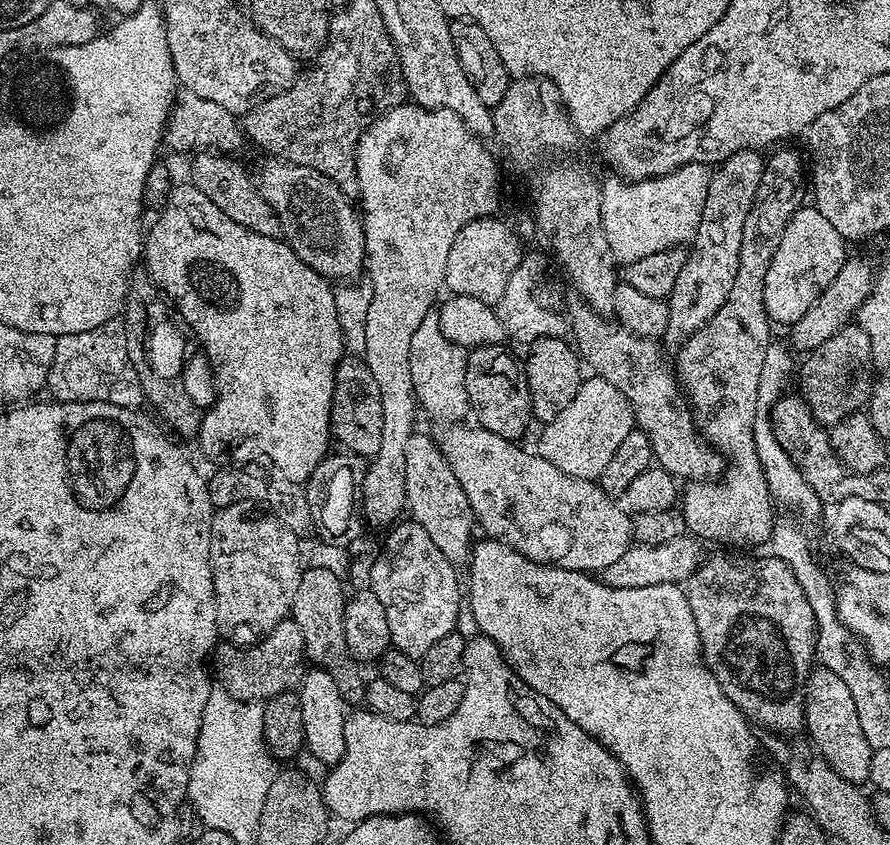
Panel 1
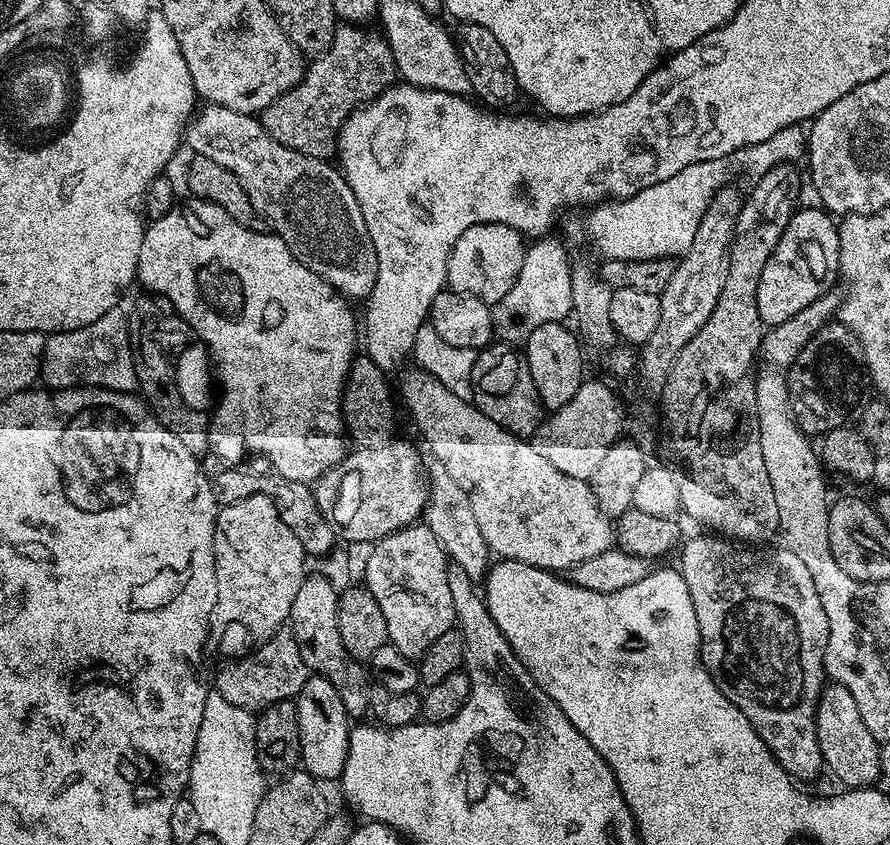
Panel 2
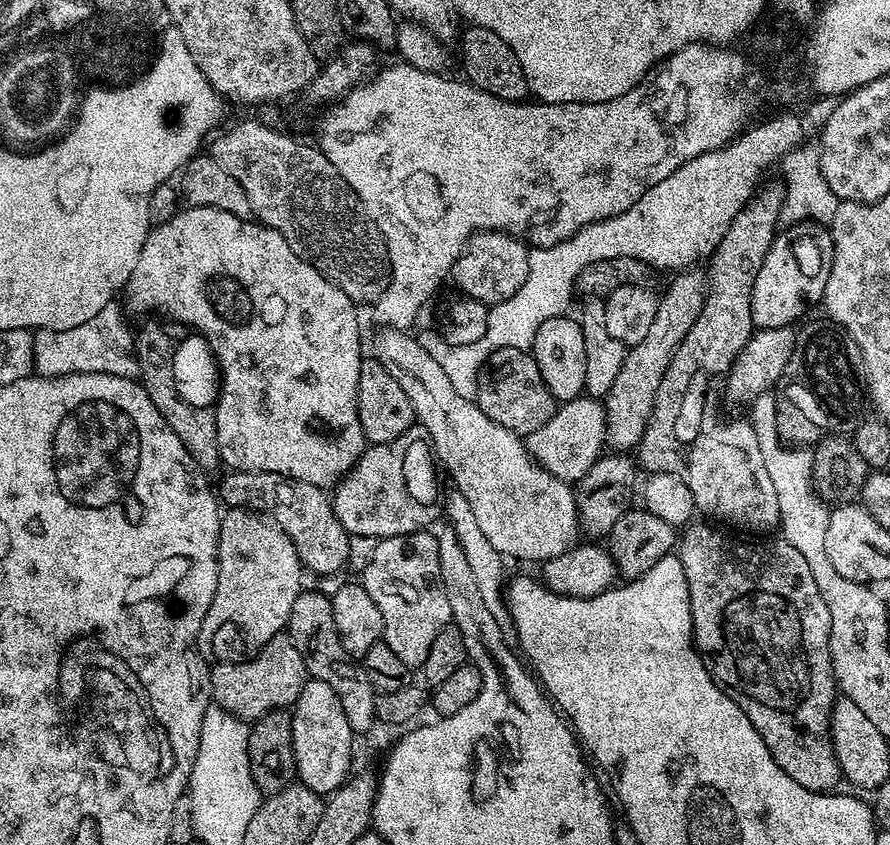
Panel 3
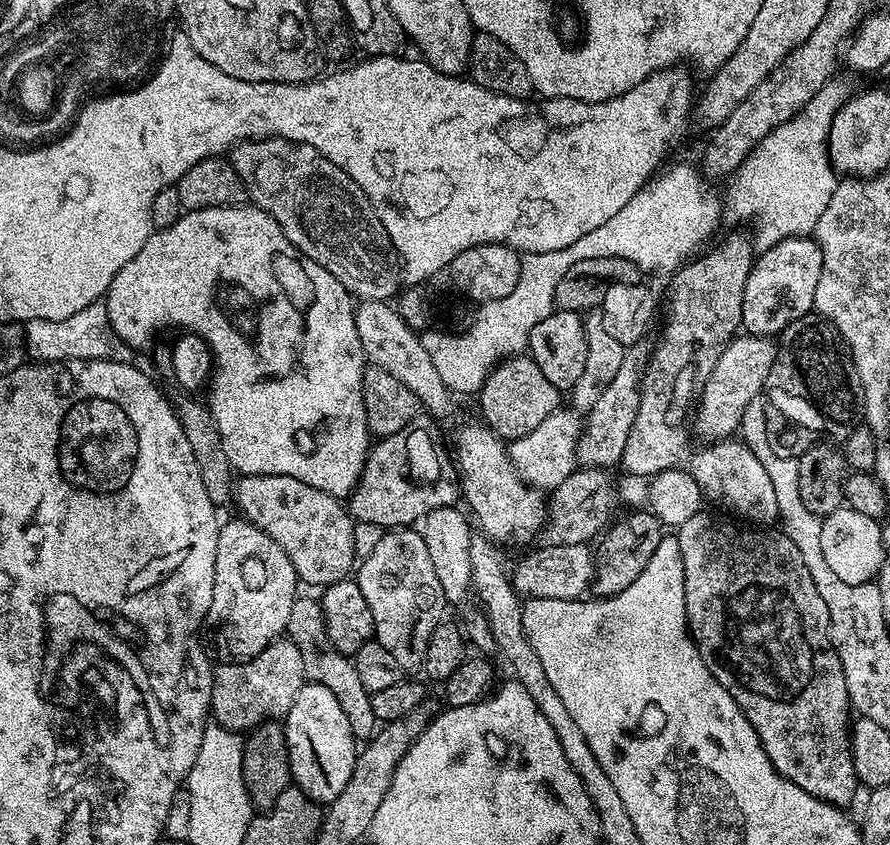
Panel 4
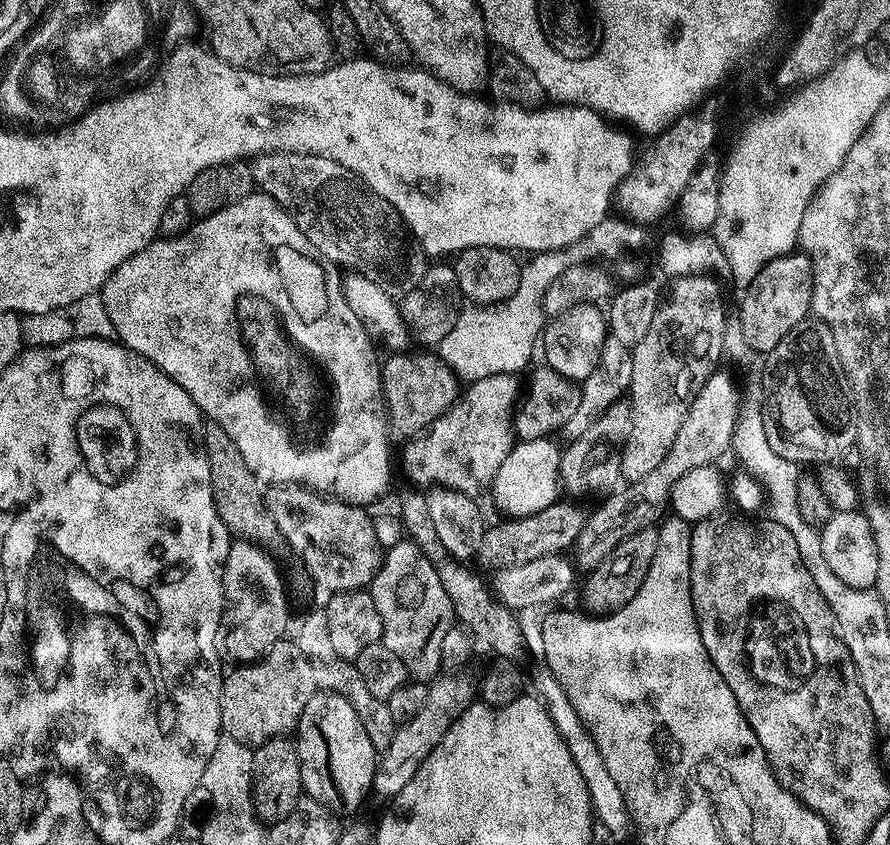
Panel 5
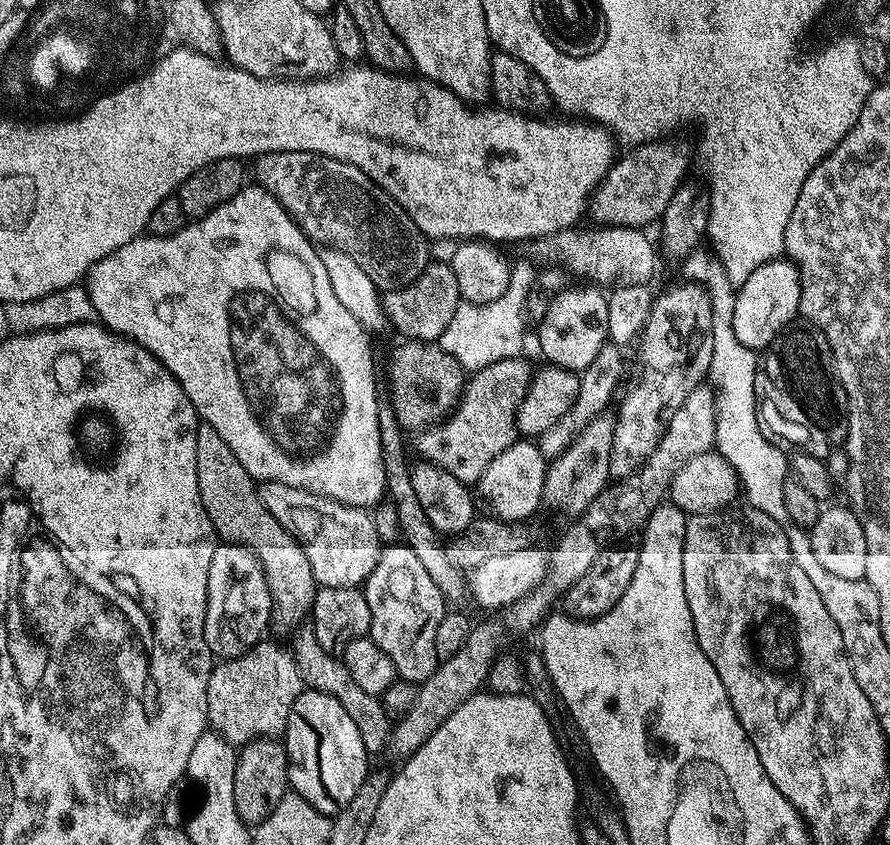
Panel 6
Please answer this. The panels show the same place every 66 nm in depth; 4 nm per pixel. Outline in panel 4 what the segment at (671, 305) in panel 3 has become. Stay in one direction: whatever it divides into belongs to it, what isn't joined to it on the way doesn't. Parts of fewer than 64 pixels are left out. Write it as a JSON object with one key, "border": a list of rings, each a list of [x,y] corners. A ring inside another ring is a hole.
{"border":[[[648,338],[625,347],[617,377],[606,388],[606,394],[602,394],[602,398],[598,398],[598,402],[586,414],[586,425],[581,433],[579,450],[576,451],[577,459],[583,467],[612,470],[620,464],[626,442],[630,438],[630,428],[634,426],[634,418],[638,418],[640,384],[644,380],[648,361],[652,359],[653,347],[653,341]]]}

